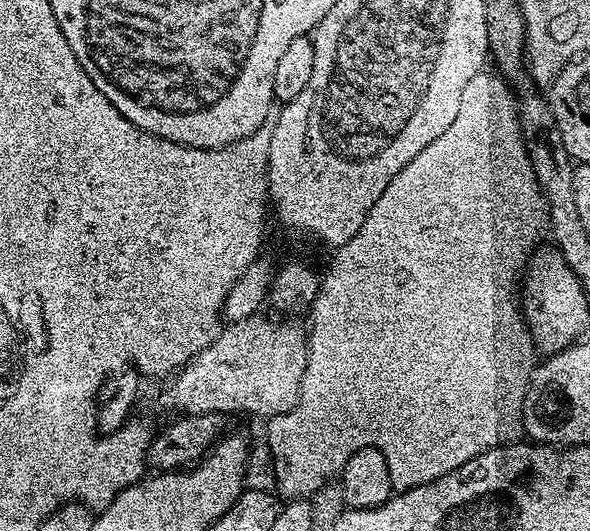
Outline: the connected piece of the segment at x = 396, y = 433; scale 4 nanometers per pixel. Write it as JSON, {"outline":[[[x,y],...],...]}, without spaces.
{"outline":[[[483,70],[467,82],[463,89],[463,98],[459,102],[459,114],[455,114],[455,122],[431,142],[379,194],[381,204],[375,202],[363,218],[363,226],[346,244],[340,245],[329,264],[325,276],[320,277],[317,285],[317,297],[313,299],[311,311],[313,321],[307,324],[309,349],[307,350],[307,370],[303,374],[301,393],[297,400],[303,400],[303,414],[307,424],[307,438],[315,444],[323,444],[331,456],[331,466],[327,466],[327,475],[336,477],[353,452],[363,447],[378,448],[387,462],[390,482],[397,490],[414,488],[419,484],[429,484],[453,468],[458,468],[481,452],[497,445],[497,408],[493,408],[493,400],[497,400],[497,368],[505,364],[505,356],[513,352],[513,344],[517,344],[517,336],[521,336],[521,327],[525,321],[521,313],[510,308],[509,282],[512,280],[513,267],[521,257],[521,252],[532,240],[534,229],[538,226],[539,203],[529,165],[525,161],[521,148],[526,141],[517,133],[519,116],[515,111],[515,100],[509,93],[510,85],[500,75]]]}

